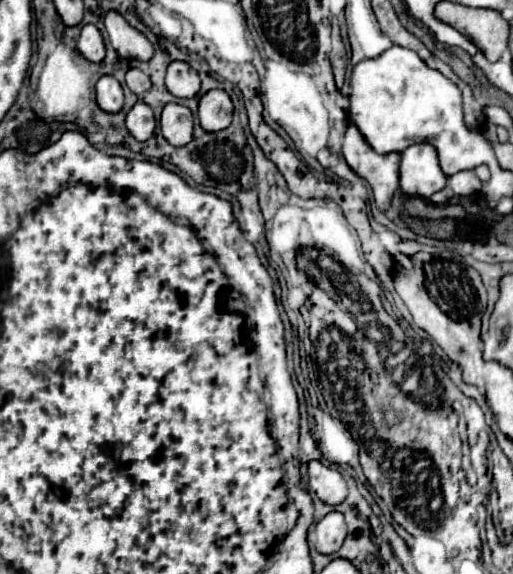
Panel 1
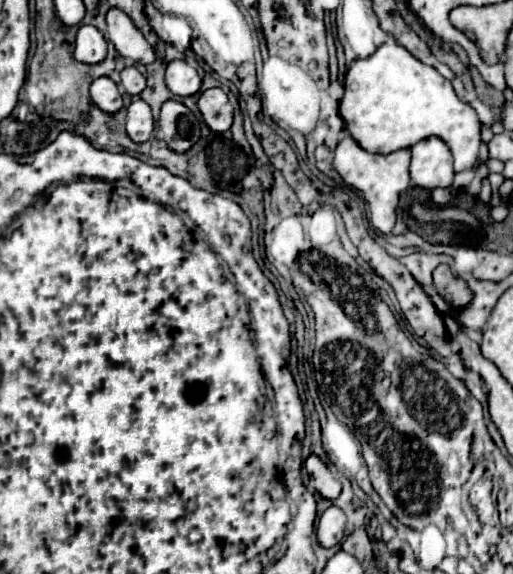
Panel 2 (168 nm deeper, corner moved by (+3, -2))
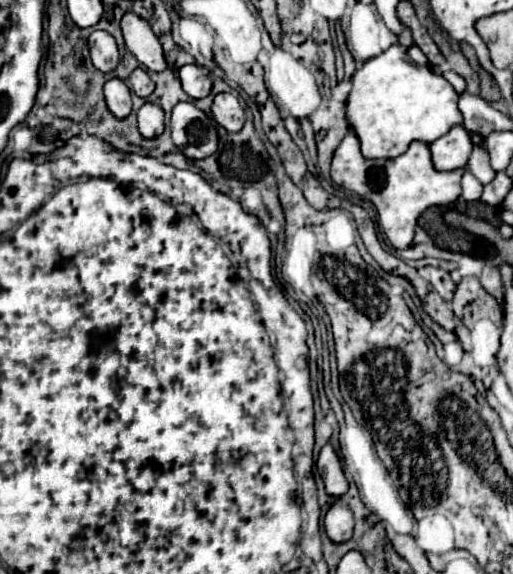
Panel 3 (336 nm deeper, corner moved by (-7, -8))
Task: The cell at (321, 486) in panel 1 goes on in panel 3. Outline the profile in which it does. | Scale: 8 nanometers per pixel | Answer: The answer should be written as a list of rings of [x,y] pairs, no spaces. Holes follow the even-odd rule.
[[[326,444],[320,452],[320,458],[316,462],[316,468],[324,480],[324,486],[326,486],[326,492],[328,496],[334,496],[334,498],[340,498],[348,492],[348,482],[344,478],[344,472],[342,472],[342,466],[340,466],[340,460],[334,452],[334,448],[330,444]]]

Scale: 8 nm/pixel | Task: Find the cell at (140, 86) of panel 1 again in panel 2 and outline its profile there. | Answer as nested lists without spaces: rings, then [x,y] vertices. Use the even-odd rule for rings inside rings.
[[[126,66],[122,70],[122,86],[136,98],[146,88],[146,78],[136,70],[136,66]]]

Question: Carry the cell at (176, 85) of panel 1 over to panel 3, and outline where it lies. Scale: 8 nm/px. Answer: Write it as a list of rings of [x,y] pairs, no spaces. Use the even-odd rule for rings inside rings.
[[[182,66],[180,68],[180,82],[182,82],[182,90],[190,96],[190,98],[206,98],[210,94],[212,88],[212,80],[208,78],[208,74],[196,66]]]

